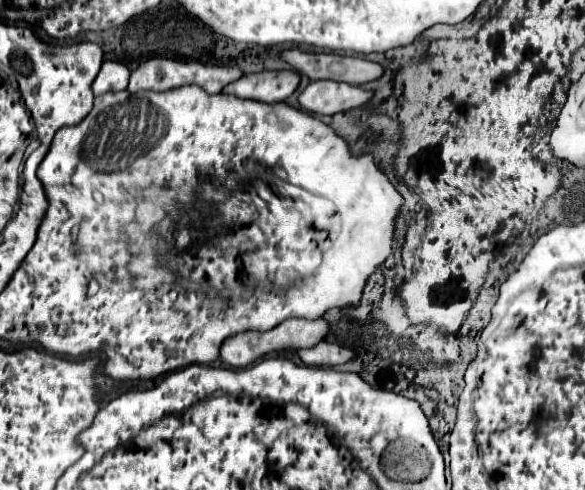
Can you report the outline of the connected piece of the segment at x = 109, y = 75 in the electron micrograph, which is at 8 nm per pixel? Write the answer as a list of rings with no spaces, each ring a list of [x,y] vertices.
[[[104,61],[102,69],[92,85],[94,95],[102,95],[106,91],[122,91],[128,87],[128,77],[130,71],[124,63],[118,61]]]

